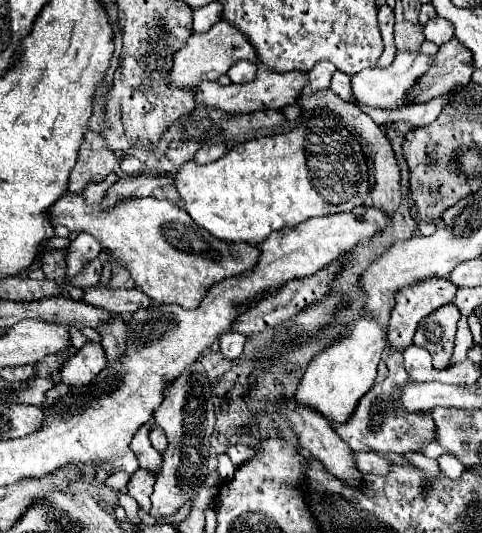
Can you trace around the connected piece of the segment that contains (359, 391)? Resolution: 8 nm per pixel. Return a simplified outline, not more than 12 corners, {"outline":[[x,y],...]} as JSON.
{"outline":[[370,314],[308,364],[298,406],[346,422],[386,336]]}

